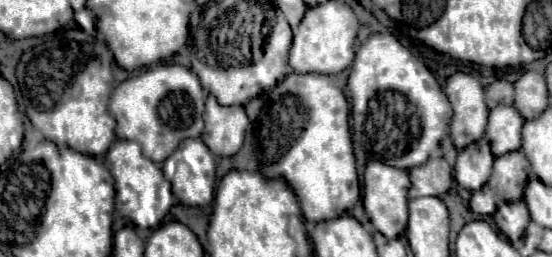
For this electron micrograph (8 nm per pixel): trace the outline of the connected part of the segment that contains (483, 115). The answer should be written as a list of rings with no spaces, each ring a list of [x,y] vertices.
[[[456,72],[454,76],[448,78],[444,92],[454,112],[450,124],[450,138],[452,144],[458,150],[462,150],[484,136],[486,122],[488,122],[484,88],[474,76]]]

